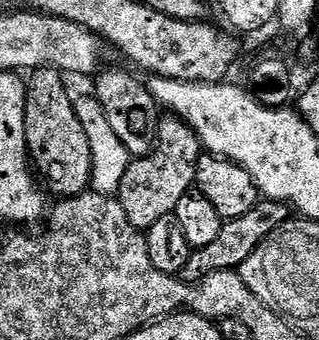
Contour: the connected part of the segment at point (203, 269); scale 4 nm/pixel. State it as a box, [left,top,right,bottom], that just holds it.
[180,199,292,284]

